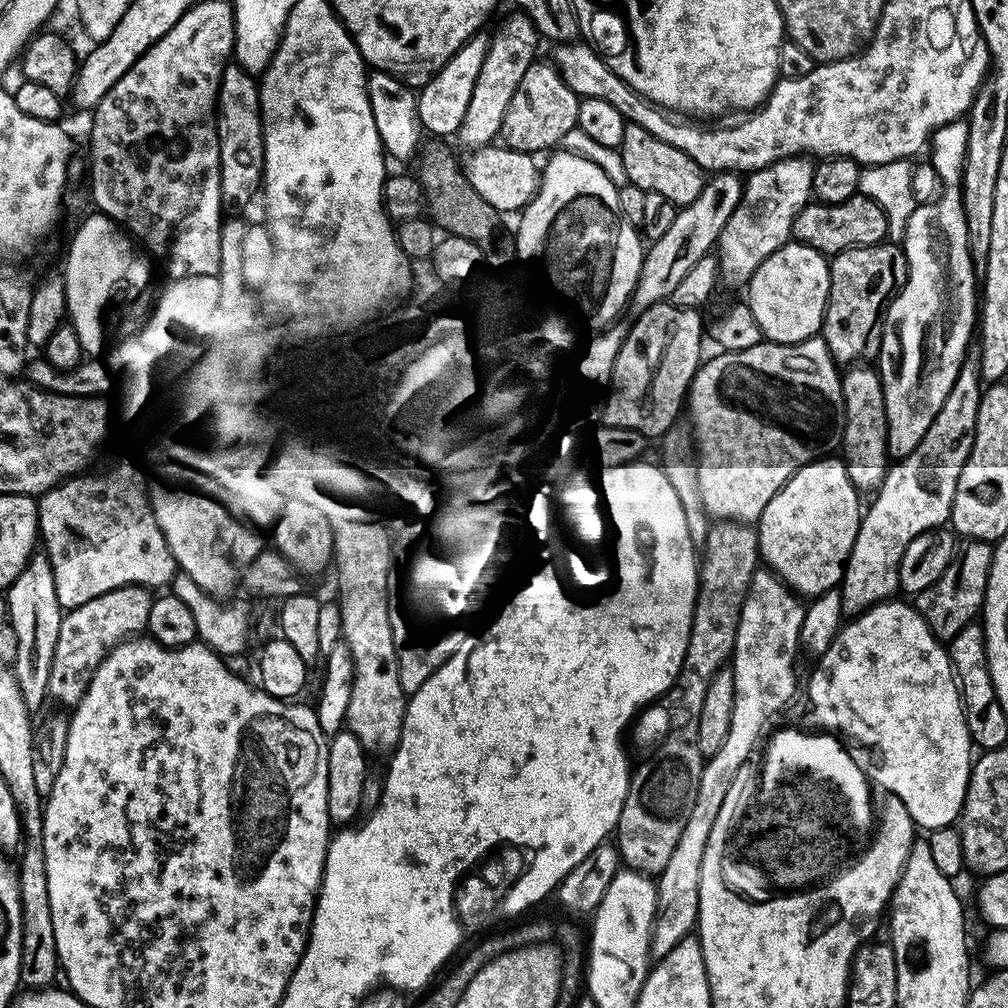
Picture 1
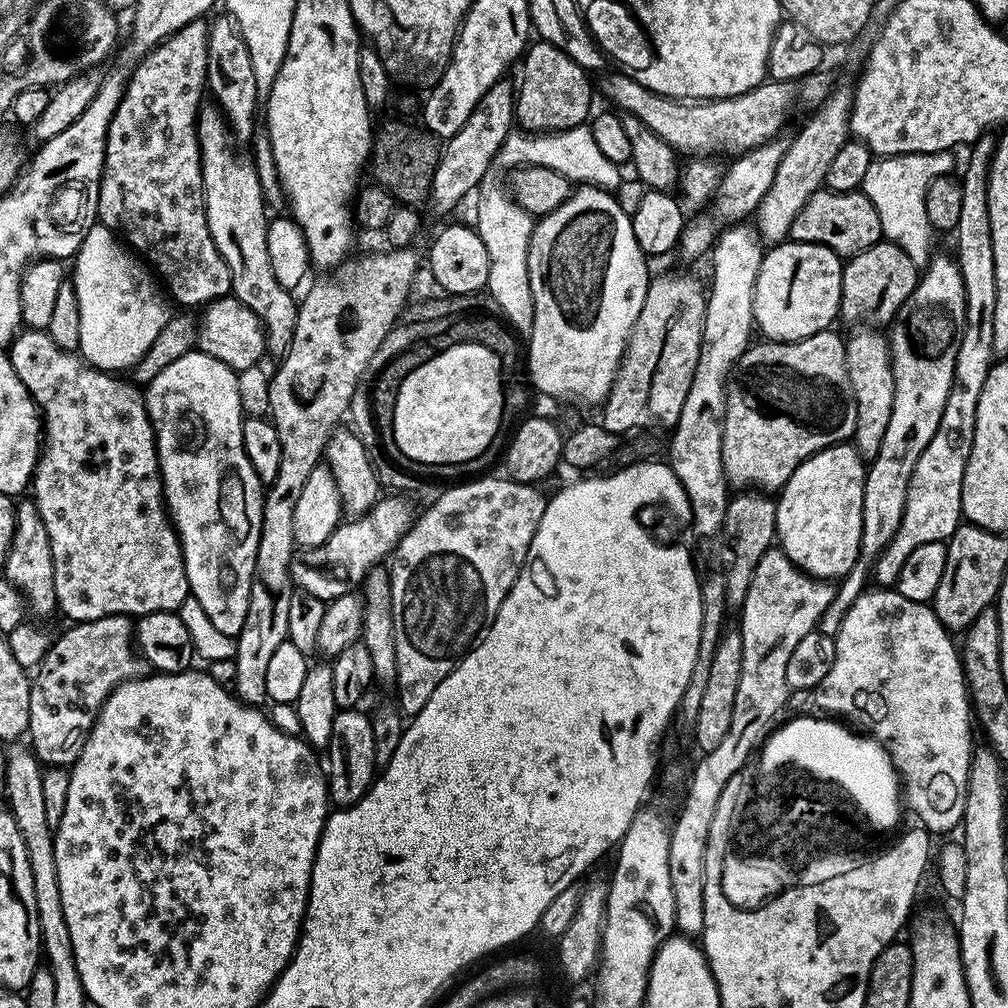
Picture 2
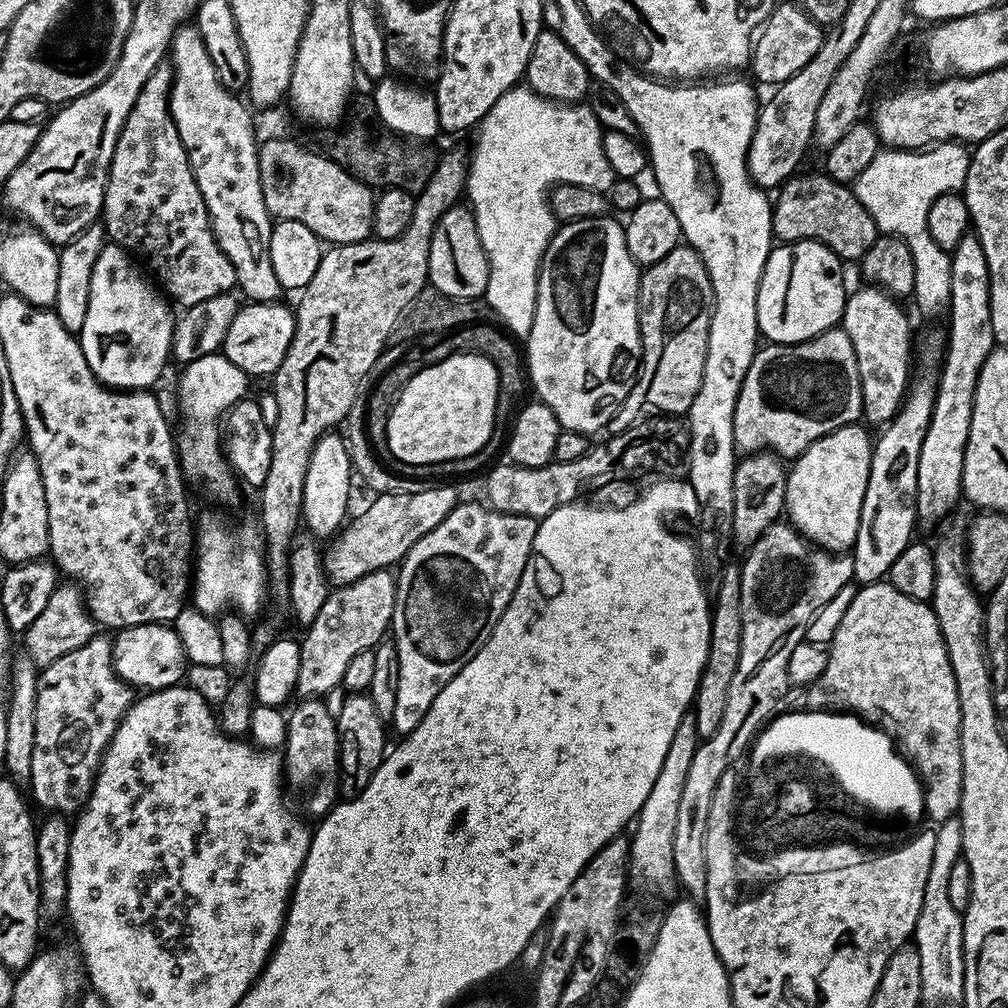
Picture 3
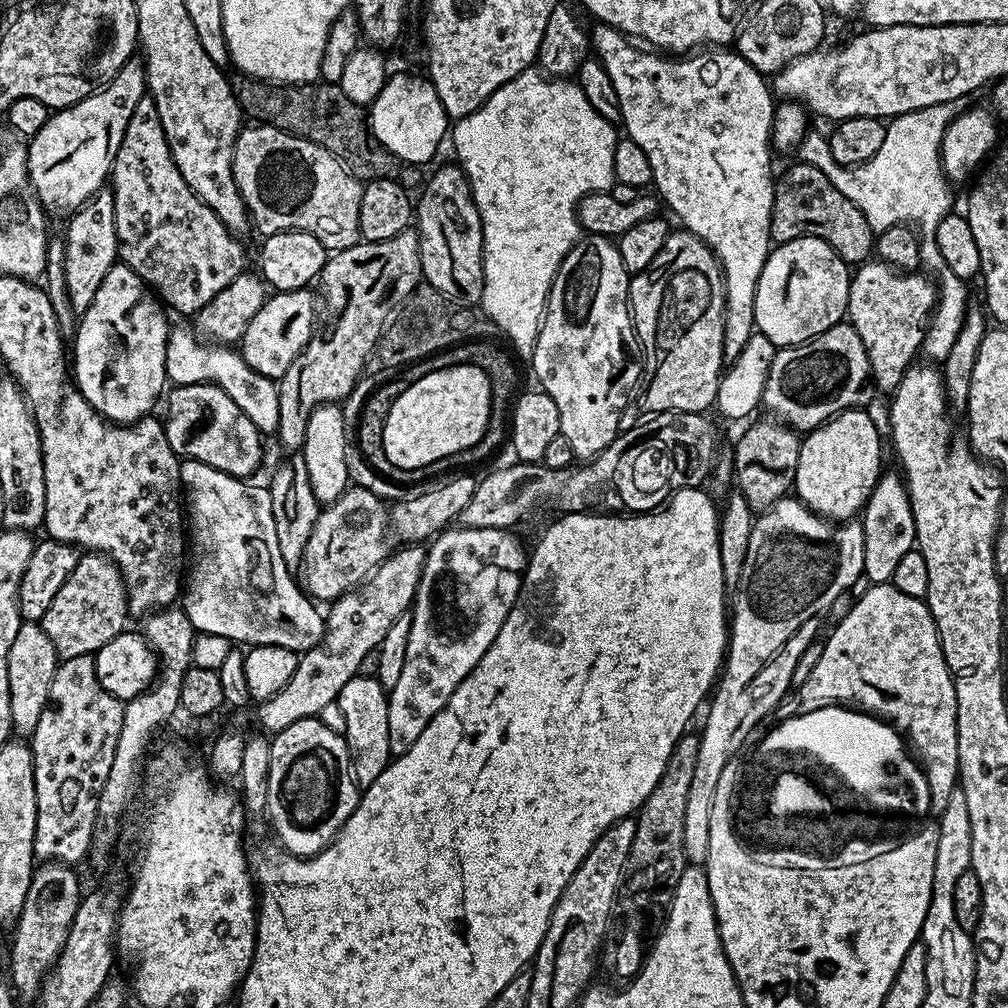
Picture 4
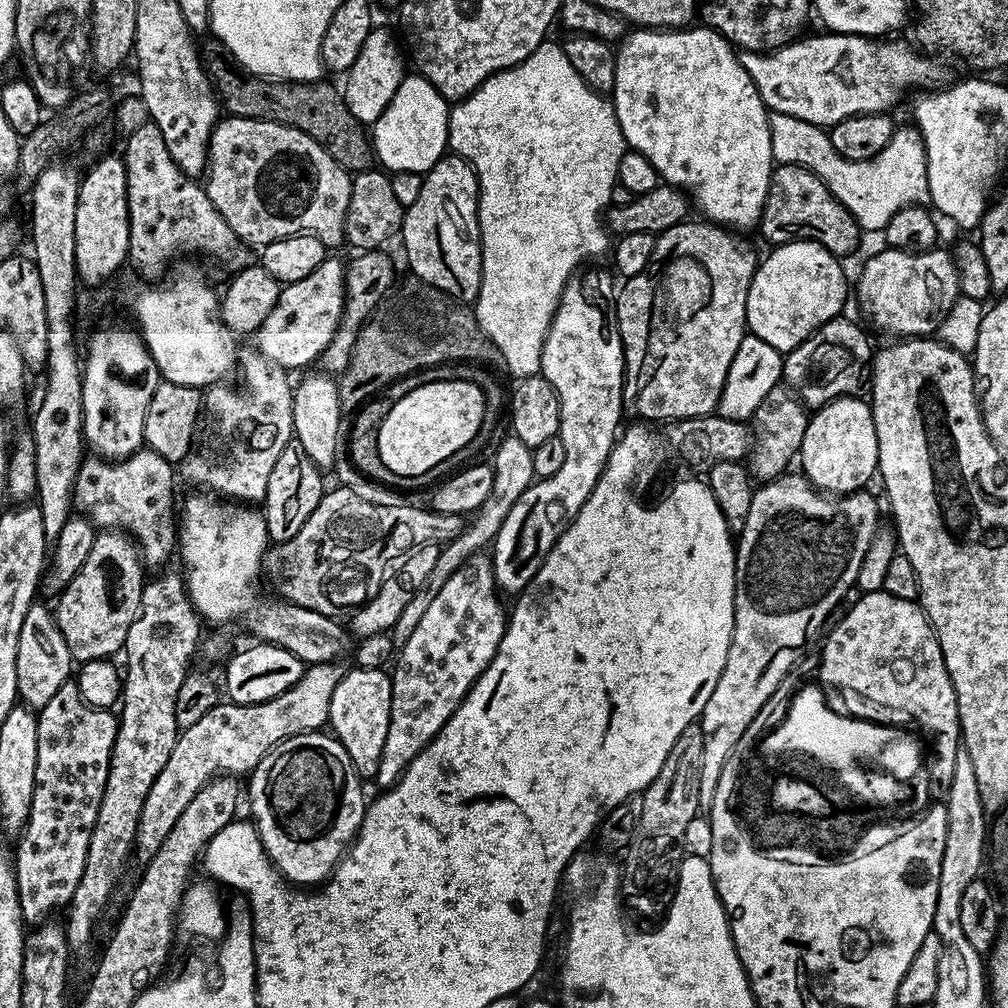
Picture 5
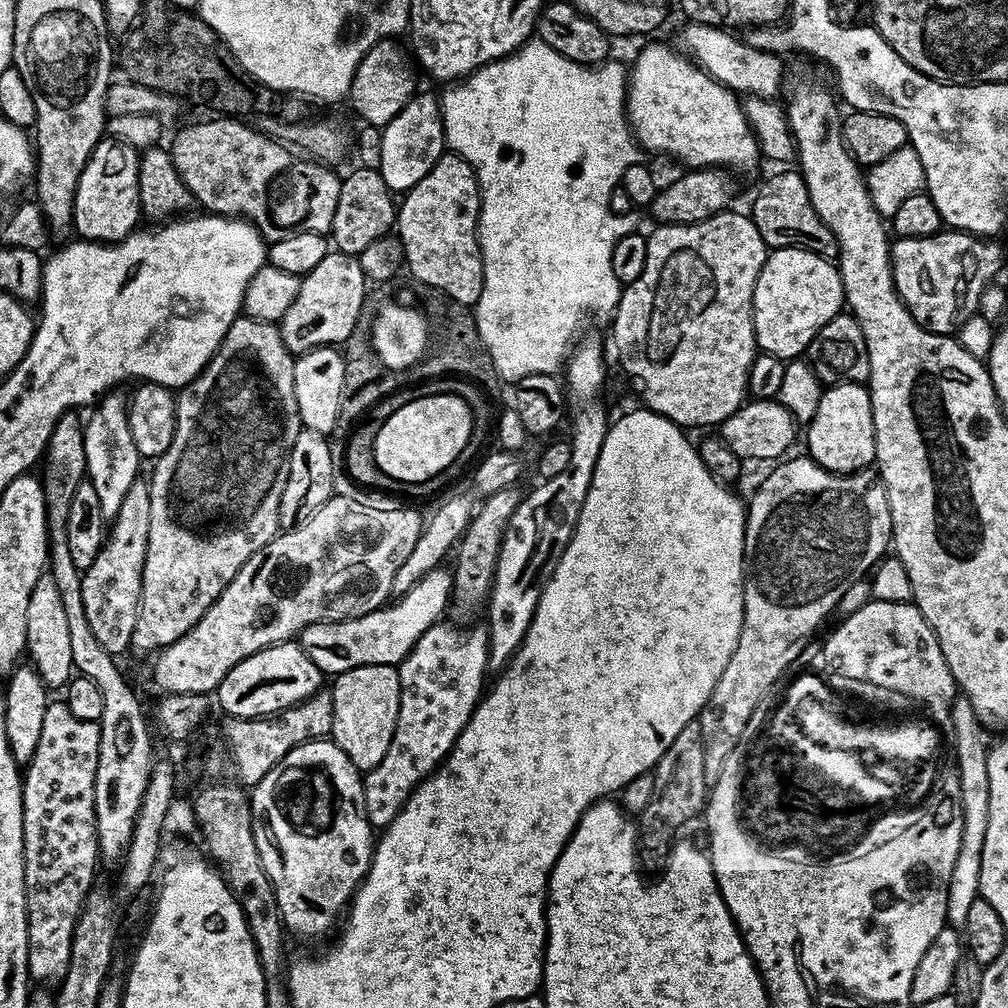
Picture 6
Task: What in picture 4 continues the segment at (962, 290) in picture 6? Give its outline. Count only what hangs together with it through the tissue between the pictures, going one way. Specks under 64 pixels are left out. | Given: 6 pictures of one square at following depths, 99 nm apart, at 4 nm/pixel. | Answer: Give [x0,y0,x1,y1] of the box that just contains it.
[846,262,938,394]

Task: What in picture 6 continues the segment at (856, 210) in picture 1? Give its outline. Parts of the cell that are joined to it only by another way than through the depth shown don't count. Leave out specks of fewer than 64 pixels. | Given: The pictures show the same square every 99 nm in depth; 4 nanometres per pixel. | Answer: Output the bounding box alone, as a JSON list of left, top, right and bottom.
[750,171,840,261]

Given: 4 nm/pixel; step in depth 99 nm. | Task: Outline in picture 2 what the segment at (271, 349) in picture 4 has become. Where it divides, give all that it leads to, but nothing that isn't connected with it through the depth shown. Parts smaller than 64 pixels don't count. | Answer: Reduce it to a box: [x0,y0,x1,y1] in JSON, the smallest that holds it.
[192,290,262,370]

